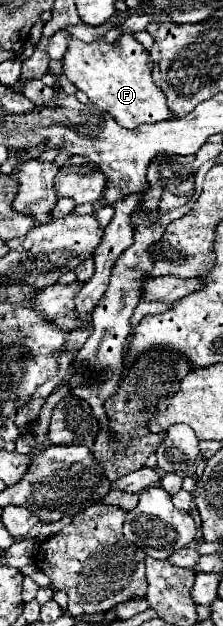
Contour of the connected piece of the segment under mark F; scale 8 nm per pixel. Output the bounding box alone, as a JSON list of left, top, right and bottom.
[61,33,173,129]

